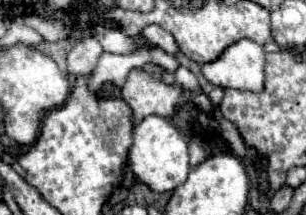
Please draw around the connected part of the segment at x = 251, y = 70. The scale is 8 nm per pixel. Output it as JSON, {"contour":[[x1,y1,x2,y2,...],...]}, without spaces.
{"contour":[[241,39,229,45,215,61,201,65,201,73,215,87,261,91,263,65,265,65,263,47,249,39]]}

